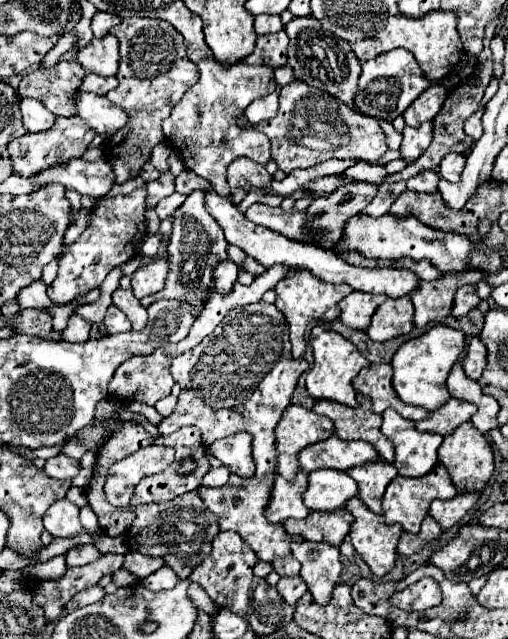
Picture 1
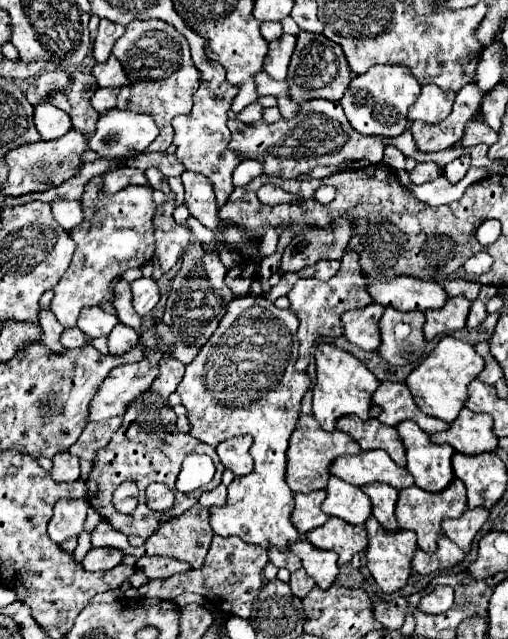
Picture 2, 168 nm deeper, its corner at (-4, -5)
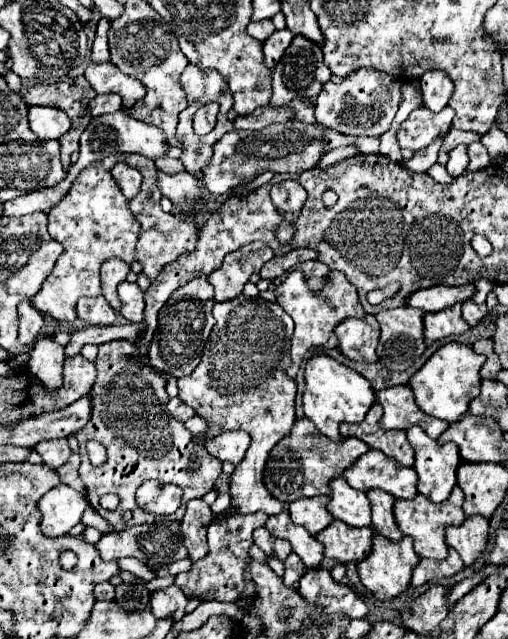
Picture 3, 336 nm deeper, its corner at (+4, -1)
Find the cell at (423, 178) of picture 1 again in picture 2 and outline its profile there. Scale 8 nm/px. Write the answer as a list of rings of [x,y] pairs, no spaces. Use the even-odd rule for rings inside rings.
[[[417,163],[417,167],[409,173],[409,177],[415,185],[423,185],[423,183],[429,183],[429,181],[441,177],[441,171],[443,169],[437,163]]]

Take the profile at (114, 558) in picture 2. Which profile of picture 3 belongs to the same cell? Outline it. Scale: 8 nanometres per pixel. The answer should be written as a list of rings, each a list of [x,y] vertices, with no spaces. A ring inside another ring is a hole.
[[[161,519],[161,521],[137,525],[137,527],[127,527],[123,531],[103,535],[99,541],[99,553],[101,553],[103,561],[117,561],[121,557],[135,557],[135,559],[143,561],[145,565],[149,565],[151,569],[159,569],[159,567],[171,565],[175,561],[189,559],[189,553],[183,545],[181,525],[179,525],[179,521],[169,521],[169,519]]]

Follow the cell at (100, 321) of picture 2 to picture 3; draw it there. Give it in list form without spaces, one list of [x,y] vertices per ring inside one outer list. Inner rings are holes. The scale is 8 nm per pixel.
[[[103,295],[83,297],[77,303],[77,317],[87,325],[113,325],[117,315]]]

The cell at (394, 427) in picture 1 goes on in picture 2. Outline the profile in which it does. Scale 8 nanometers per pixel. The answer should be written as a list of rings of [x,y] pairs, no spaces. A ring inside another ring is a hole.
[[[403,421],[395,429],[405,445],[405,469],[413,475],[415,485],[433,493],[445,489],[453,479],[451,455],[455,453],[455,449],[431,443],[429,435],[411,421]]]

